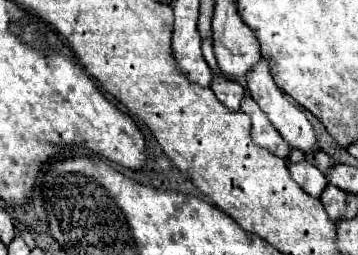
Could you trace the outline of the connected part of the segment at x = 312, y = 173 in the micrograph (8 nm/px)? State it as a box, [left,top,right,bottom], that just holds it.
[288,161,328,197]

